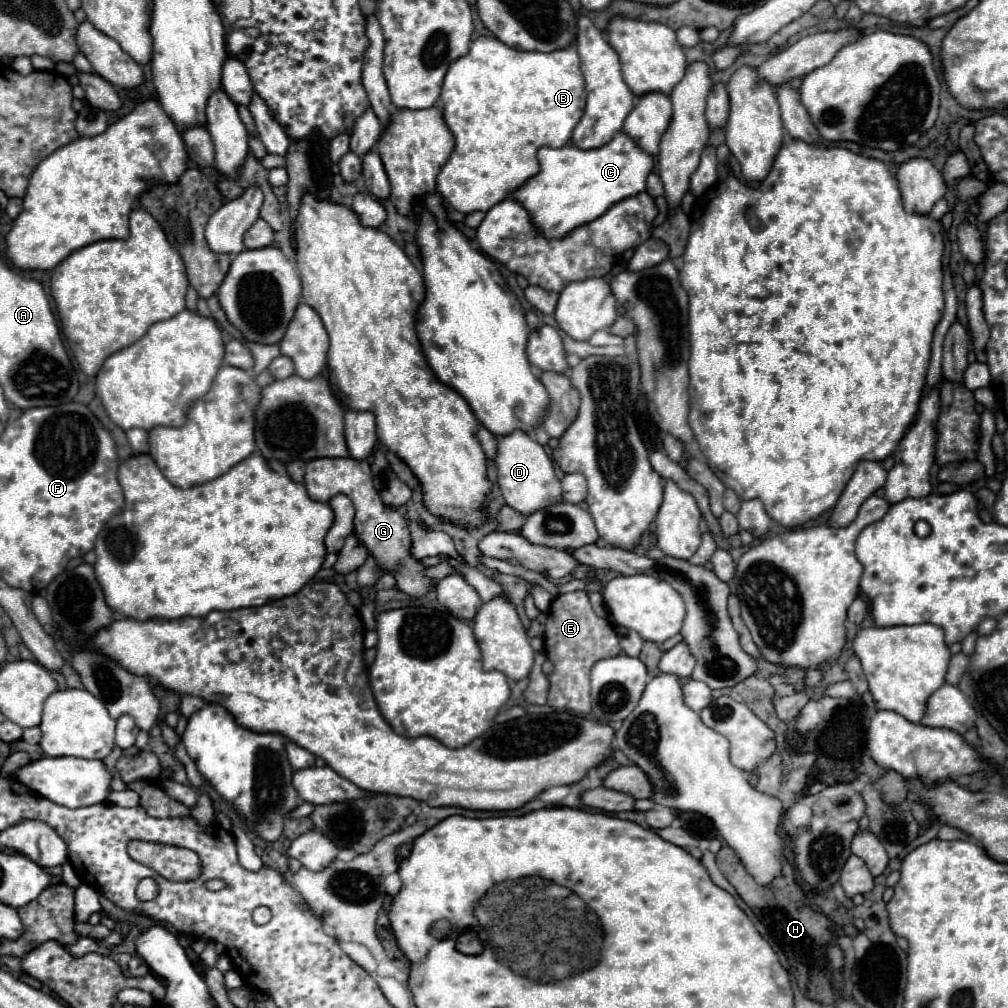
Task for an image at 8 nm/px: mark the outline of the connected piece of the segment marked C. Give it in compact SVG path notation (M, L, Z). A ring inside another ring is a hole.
M618 132L608 144L604 144L600 148L592 148L592 150L582 150L582 148L576 148L574 144L568 144L562 148L544 146L538 150L538 162L540 162L540 172L534 178L530 178L522 188L518 188L512 194L512 198L522 202L522 206L532 214L536 228L544 236L550 236L550 238L566 236L566 232L570 232L570 228L576 228L578 224L588 224L590 220L596 220L598 216L602 216L602 212L606 212L618 200L636 196L638 192L644 192L646 178L654 168L654 156L646 154L636 144L636 140L632 140L626 132Z

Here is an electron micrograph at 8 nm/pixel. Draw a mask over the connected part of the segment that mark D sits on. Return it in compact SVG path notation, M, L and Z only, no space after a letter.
M514 430L510 434L498 436L498 450L494 464L498 470L498 486L502 490L506 504L522 512L524 516L536 512L538 508L544 508L546 504L562 500L560 480L554 474L554 464L544 452L544 448L534 438L530 438L528 432Z

